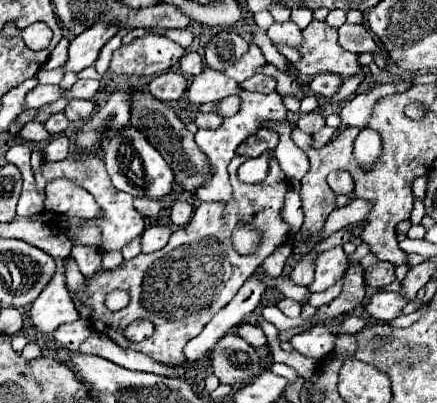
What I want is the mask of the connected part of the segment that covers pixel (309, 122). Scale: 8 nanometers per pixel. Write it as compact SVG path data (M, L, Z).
M308 113L308 115L302 115L296 123L302 131L306 131L308 135L312 135L314 131L322 129L326 123L324 123L324 117L320 113Z

